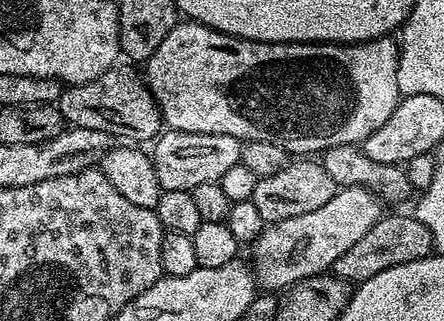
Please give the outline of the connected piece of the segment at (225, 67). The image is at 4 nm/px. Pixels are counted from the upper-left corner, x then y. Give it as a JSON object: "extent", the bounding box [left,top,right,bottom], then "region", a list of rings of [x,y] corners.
{"extent":[145,20,401,154],"region":[[[196,20],[176,22],[173,30],[165,34],[161,46],[153,50],[153,54],[145,62],[145,79],[147,88],[159,103],[159,112],[163,115],[163,123],[168,129],[177,132],[196,132],[197,134],[229,134],[244,142],[260,140],[273,142],[281,146],[289,154],[323,154],[328,148],[345,146],[346,144],[362,145],[369,134],[381,130],[385,122],[389,122],[389,114],[398,106],[401,93],[397,86],[397,66],[399,65],[399,46],[391,36],[382,36],[360,44],[274,44],[273,42],[257,42],[230,36],[224,32],[213,30]]]}

